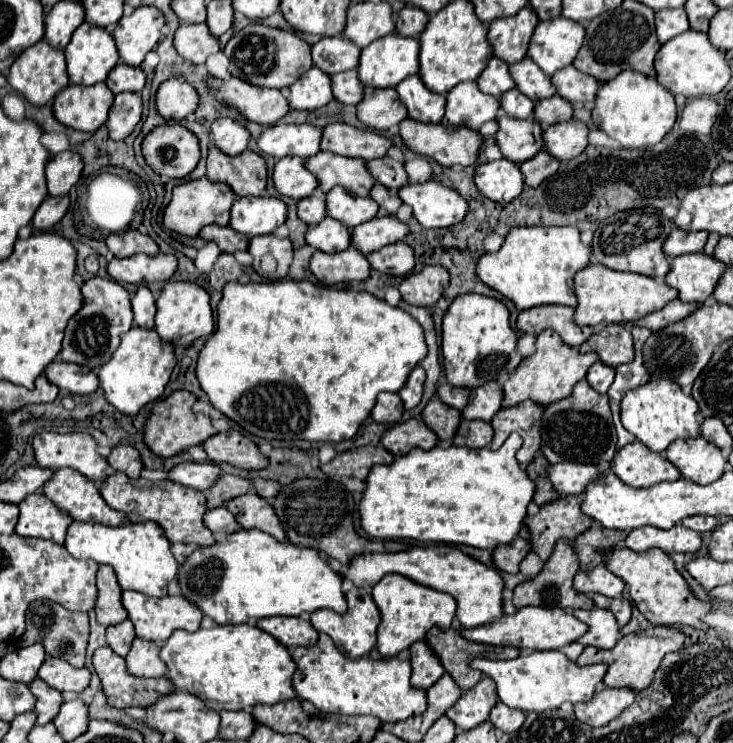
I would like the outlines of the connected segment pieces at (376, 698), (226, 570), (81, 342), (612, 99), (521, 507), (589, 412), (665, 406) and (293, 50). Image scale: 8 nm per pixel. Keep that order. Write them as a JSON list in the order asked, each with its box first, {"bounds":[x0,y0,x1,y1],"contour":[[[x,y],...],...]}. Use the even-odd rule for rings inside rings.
[{"bounds":[292,634,428,722],"contour":[[[320,634],[316,646],[312,648],[294,648],[292,658],[298,664],[294,672],[292,684],[300,698],[312,702],[320,712],[336,712],[336,714],[370,714],[380,718],[382,722],[400,722],[416,714],[424,714],[428,708],[426,690],[416,690],[410,684],[412,666],[410,660],[400,660],[398,656],[372,660],[370,656],[362,656],[352,660],[344,656],[328,638],[328,634]]]},{"bounds":[178,530,348,624],"contour":[[[238,530],[230,534],[224,544],[198,548],[188,556],[184,568],[180,568],[178,582],[182,596],[192,600],[206,616],[214,618],[218,624],[244,624],[248,618],[266,616],[300,616],[302,612],[316,612],[320,608],[328,608],[340,614],[348,610],[342,590],[344,578],[326,564],[318,550],[278,542],[260,530]]]},{"bounds":[60,278,132,372],"contour":[[[106,278],[86,280],[82,284],[82,296],[84,296],[82,308],[70,318],[64,330],[60,360],[88,366],[88,370],[98,372],[98,368],[104,366],[104,356],[108,354],[108,360],[110,360],[114,350],[120,344],[120,336],[132,328],[130,296],[118,282],[106,280]]]},{"bounds":[592,70,676,148],"contour":[[[624,70],[616,78],[600,84],[592,108],[592,122],[614,138],[622,148],[644,148],[658,144],[676,122],[676,104],[672,94],[654,78],[634,70]]]},{"bounds":[360,434,534,550],"contour":[[[510,434],[508,440],[494,452],[490,448],[468,450],[468,448],[442,448],[432,450],[410,450],[410,454],[394,460],[392,464],[374,466],[366,478],[366,490],[360,502],[362,528],[380,540],[420,540],[420,542],[446,542],[446,544],[466,544],[476,548],[494,550],[512,542],[526,518],[526,506],[534,498],[534,482],[528,478],[526,470],[516,460],[516,452],[522,446],[518,434]]]},{"bounds":[542,380,616,464],"contour":[[[580,380],[568,398],[552,402],[546,410],[546,432],[542,436],[542,452],[550,464],[556,462],[610,462],[616,454],[616,428],[606,394],[592,390],[586,380]]]},{"bounds":[620,378,700,452],"contour":[[[668,378],[652,380],[640,388],[634,388],[622,398],[620,410],[622,424],[632,432],[640,442],[644,442],[652,452],[664,452],[678,438],[696,438],[700,430],[700,416],[696,400],[686,394],[678,382]]]},{"bounds":[224,24,312,88],"contour":[[[248,24],[240,32],[236,32],[228,44],[224,46],[224,54],[230,60],[230,74],[250,82],[254,86],[264,86],[264,88],[288,88],[292,86],[304,72],[312,68],[312,58],[310,58],[310,46],[298,38],[292,32],[262,26],[262,24]],[[276,82],[290,82],[288,86],[276,86]]]}]

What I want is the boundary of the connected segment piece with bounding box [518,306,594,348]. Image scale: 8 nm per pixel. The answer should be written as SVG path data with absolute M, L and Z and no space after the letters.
M538 306L518 314L518 330L522 332L540 334L546 328L558 332L560 338L574 348L584 344L594 334L592 326L578 326L574 322L574 310L570 306Z

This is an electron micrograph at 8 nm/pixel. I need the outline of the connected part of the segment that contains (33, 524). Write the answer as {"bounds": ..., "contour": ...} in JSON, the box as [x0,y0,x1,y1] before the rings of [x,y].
{"bounds":[16,492,72,544],"contour":[[[34,492],[24,498],[20,504],[20,520],[16,524],[18,536],[32,538],[48,538],[56,544],[64,544],[66,530],[72,524],[72,518],[64,514],[64,510],[56,510],[42,492]]]}

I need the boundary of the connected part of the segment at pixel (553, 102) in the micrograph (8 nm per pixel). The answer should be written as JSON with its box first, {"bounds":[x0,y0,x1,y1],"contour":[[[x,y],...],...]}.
{"bounds":[534,96,572,124],"contour":[[[550,96],[550,98],[544,98],[544,100],[538,100],[536,106],[534,106],[534,120],[540,122],[540,124],[558,124],[558,122],[564,122],[564,120],[570,120],[572,118],[572,106],[560,98],[560,96]]]}

